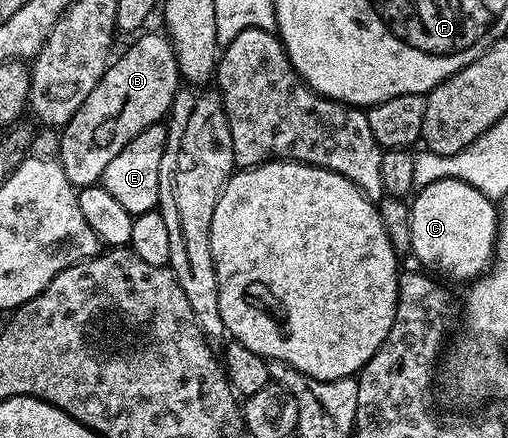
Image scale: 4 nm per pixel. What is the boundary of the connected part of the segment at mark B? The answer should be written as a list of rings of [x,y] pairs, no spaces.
[[[166,34],[142,35],[116,63],[114,60],[108,66],[101,81],[97,81],[93,93],[81,101],[81,109],[77,109],[77,113],[73,113],[70,121],[61,128],[60,135],[63,136],[59,139],[57,158],[65,169],[65,177],[69,177],[76,189],[96,186],[102,180],[105,165],[109,165],[109,161],[113,161],[113,157],[117,157],[117,153],[121,153],[121,149],[125,149],[125,145],[129,145],[129,141],[133,141],[141,129],[149,129],[149,125],[164,122],[168,118],[175,94],[181,86],[175,50]]]

